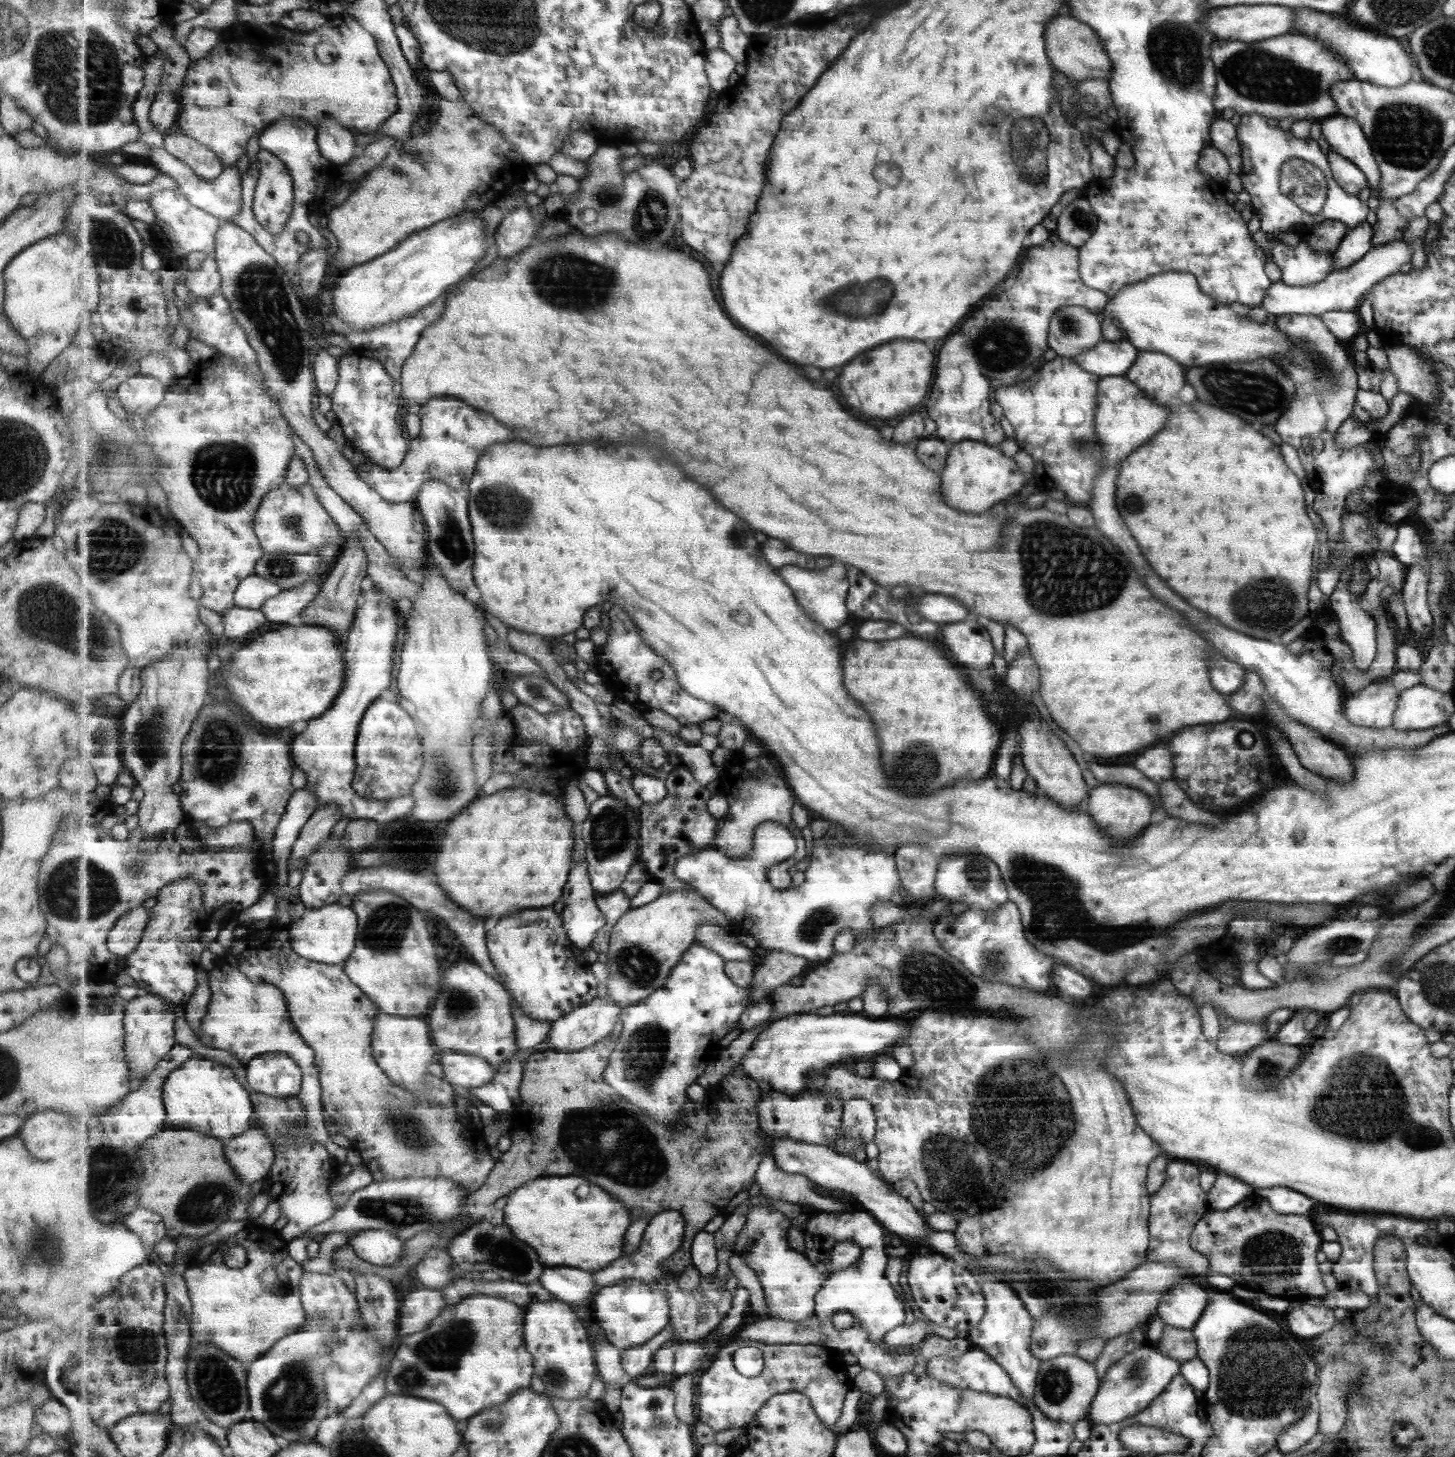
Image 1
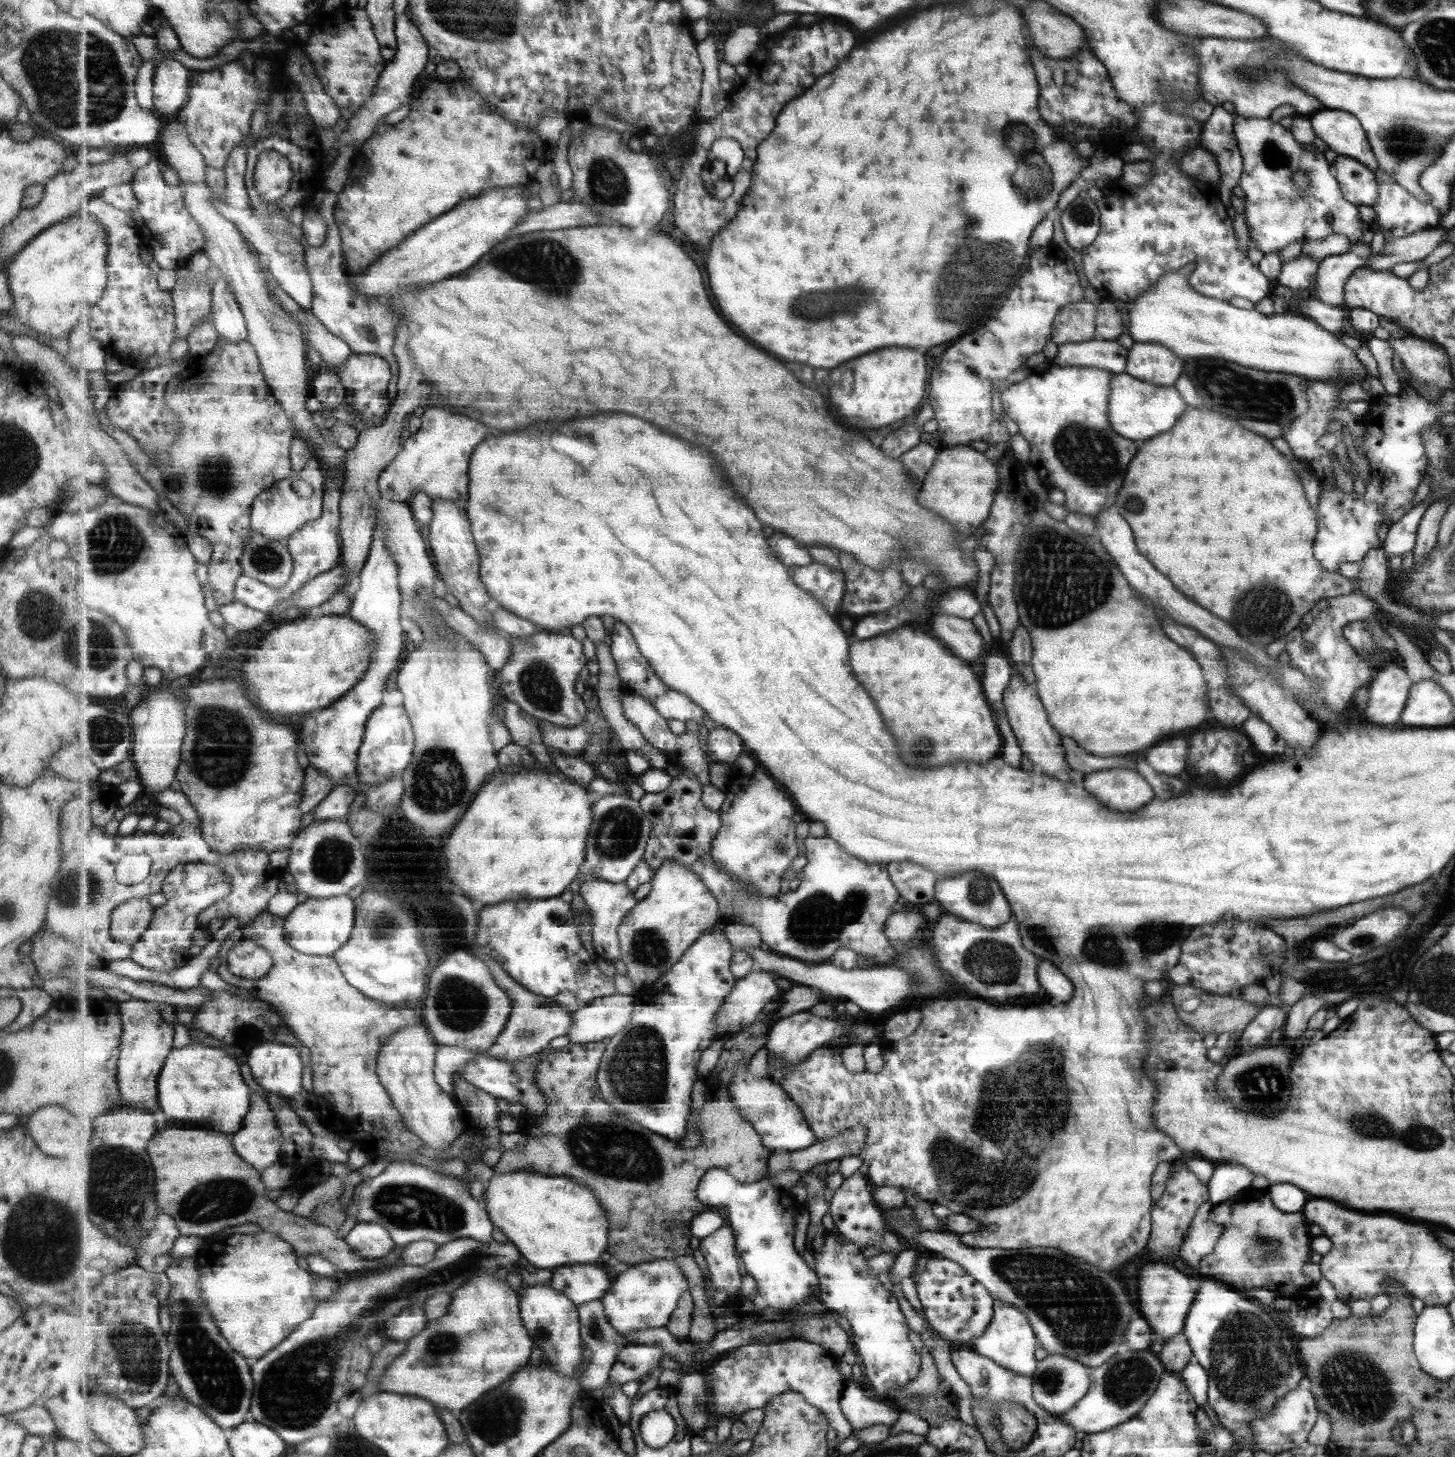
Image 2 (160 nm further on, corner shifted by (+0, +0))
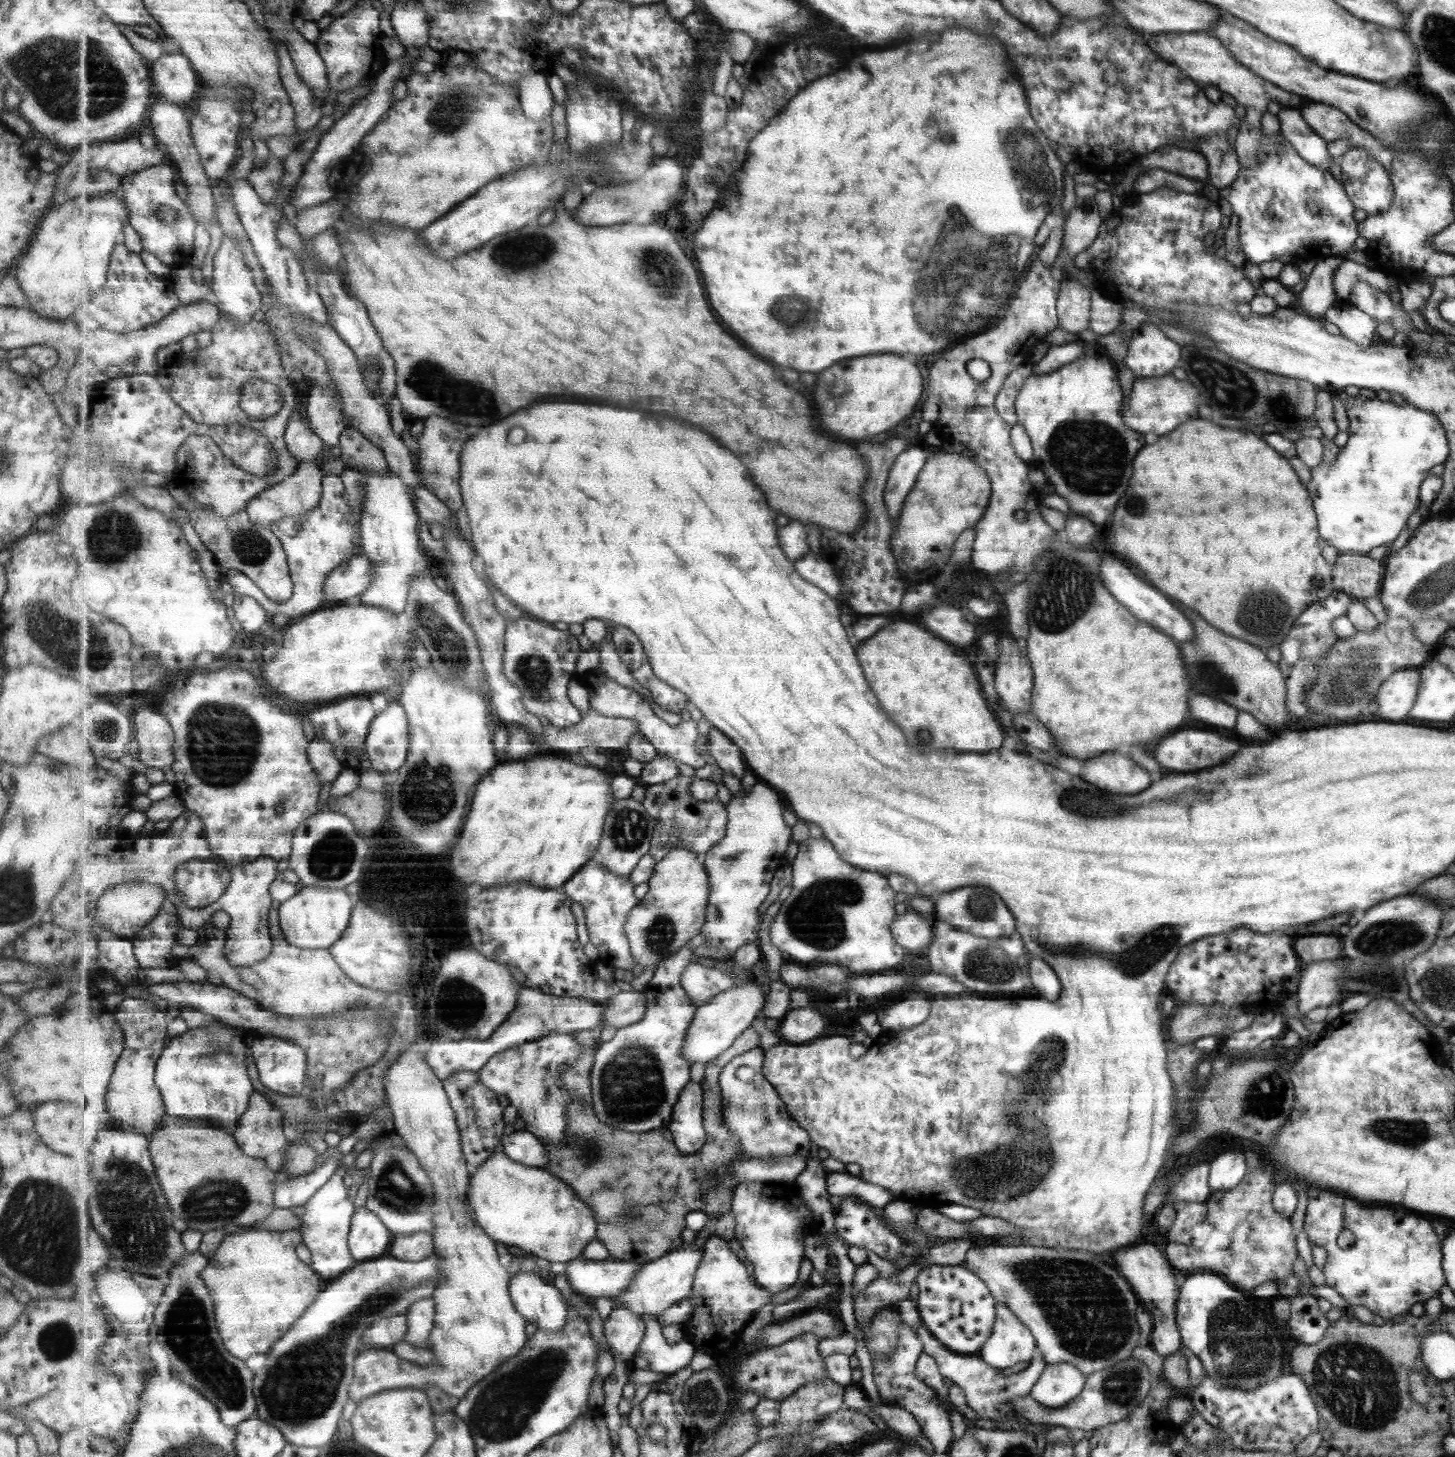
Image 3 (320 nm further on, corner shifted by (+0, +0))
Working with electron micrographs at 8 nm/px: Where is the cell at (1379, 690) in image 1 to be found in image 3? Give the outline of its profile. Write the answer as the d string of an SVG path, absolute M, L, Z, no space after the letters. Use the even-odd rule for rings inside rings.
M1416 668L1399 669L1382 683L1378 690L1377 714L1389 722L1399 722L1410 712L1419 689L1419 673Z

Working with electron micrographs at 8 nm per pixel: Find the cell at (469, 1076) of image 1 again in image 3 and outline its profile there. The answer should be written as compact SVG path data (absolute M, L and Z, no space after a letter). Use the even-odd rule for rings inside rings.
M549 1034L543 1036L537 1042L527 1042L523 1046L515 1046L509 1048L505 1052L495 1054L491 1061L480 1069L481 1082L485 1086L489 1086L491 1090L495 1090L497 1094L504 1095L511 1106L517 1108L517 1114L525 1122L526 1130L532 1132L537 1138L545 1142L562 1142L566 1137L566 1130L570 1124L570 1116L568 1115L568 1106L571 1103L569 1092L565 1088L563 1082L564 1074L579 1061L583 1048L572 1034Z

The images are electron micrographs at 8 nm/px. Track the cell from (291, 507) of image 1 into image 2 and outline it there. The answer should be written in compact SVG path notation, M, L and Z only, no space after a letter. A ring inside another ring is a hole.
M317 458L309 460L307 466L291 476L277 481L270 489L262 492L252 506L251 526L253 531L260 532L266 539L286 542L293 533L302 529L304 524L322 517L324 511L324 486L328 477L327 468ZM295 480L304 480L312 487L310 497L299 496L291 486Z

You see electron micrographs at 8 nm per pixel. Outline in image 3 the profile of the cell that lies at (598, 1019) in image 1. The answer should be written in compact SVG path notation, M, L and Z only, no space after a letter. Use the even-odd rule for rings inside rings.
M645 990L623 991L607 1000L605 1023L603 1028L610 1026L617 1031L623 1026L631 1026L645 1019L648 1009L648 998Z

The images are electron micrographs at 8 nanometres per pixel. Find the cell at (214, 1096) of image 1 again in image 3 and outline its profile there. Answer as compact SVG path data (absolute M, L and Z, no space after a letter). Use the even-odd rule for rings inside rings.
M221 1024L201 1026L201 1028L188 1029L171 1039L163 1052L163 1056L156 1068L156 1084L161 1090L166 1102L167 1112L175 1116L189 1118L217 1118L221 1120L221 1128L235 1130L237 1122L247 1112L251 1094L254 1094L253 1082L247 1070L247 1057L251 1056L250 1043L243 1042L243 1034L229 1030Z

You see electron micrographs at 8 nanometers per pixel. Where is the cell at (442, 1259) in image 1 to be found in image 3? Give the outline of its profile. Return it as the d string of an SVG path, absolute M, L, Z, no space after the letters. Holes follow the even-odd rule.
M429 1231L393 1236L391 1256L404 1261L419 1262L435 1255L434 1235Z

